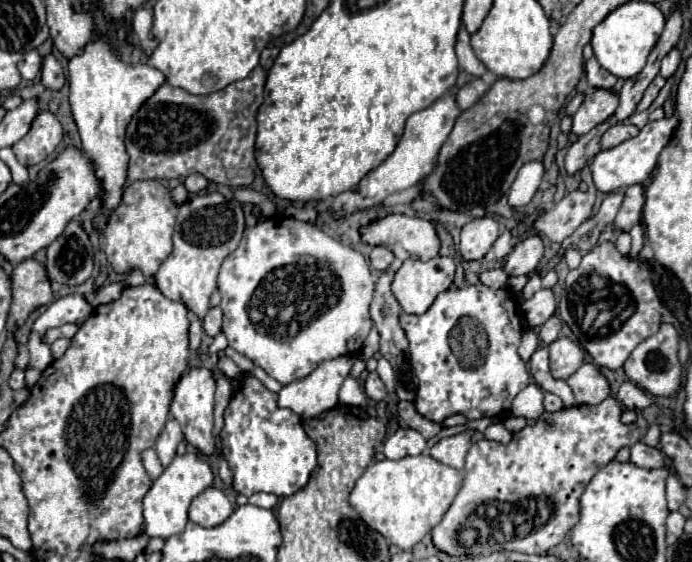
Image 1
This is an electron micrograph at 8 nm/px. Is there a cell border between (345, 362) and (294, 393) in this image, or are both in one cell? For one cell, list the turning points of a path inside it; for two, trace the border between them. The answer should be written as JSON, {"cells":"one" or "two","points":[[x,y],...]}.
{"cells":"one","points":[[332,370],[323,390],[311,395],[299,400]]}

